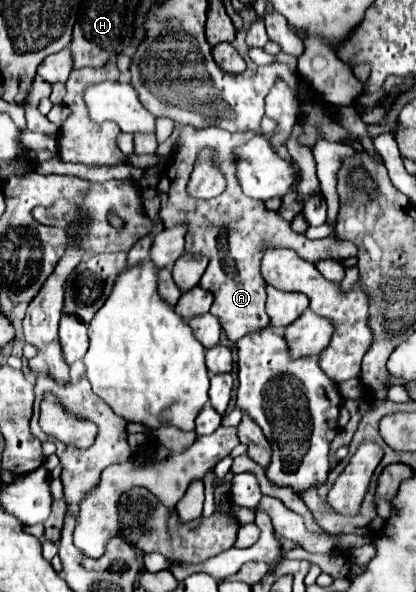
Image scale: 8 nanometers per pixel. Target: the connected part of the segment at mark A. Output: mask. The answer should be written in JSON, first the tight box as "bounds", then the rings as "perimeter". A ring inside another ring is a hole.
{"bounds":[160,126,356,342],"perimeter":[[[184,126],[180,134],[180,146],[172,154],[172,164],[164,172],[168,176],[166,186],[160,188],[160,218],[166,228],[172,228],[176,224],[186,224],[188,234],[186,234],[186,248],[184,254],[190,256],[206,256],[210,258],[210,264],[200,280],[200,286],[208,292],[212,292],[214,302],[210,312],[220,320],[222,328],[226,330],[226,336],[230,342],[236,342],[238,338],[246,336],[252,330],[268,326],[268,314],[264,310],[266,304],[266,282],[260,276],[260,258],[264,256],[264,250],[272,248],[292,248],[300,250],[300,256],[308,262],[320,262],[320,260],[346,260],[356,256],[356,246],[348,240],[336,240],[334,236],[326,236],[320,240],[308,240],[304,234],[296,234],[290,228],[290,222],[280,218],[276,212],[270,212],[264,208],[262,202],[252,200],[242,194],[236,176],[232,170],[232,150],[234,146],[246,142],[252,134],[232,134],[232,132],[222,132],[216,126],[208,128],[192,128]],[[206,148],[212,148],[216,152],[216,166],[222,170],[226,178],[226,190],[224,194],[202,200],[202,198],[192,198],[186,192],[186,184],[190,178],[190,172],[194,168],[194,162],[198,154]]]}

